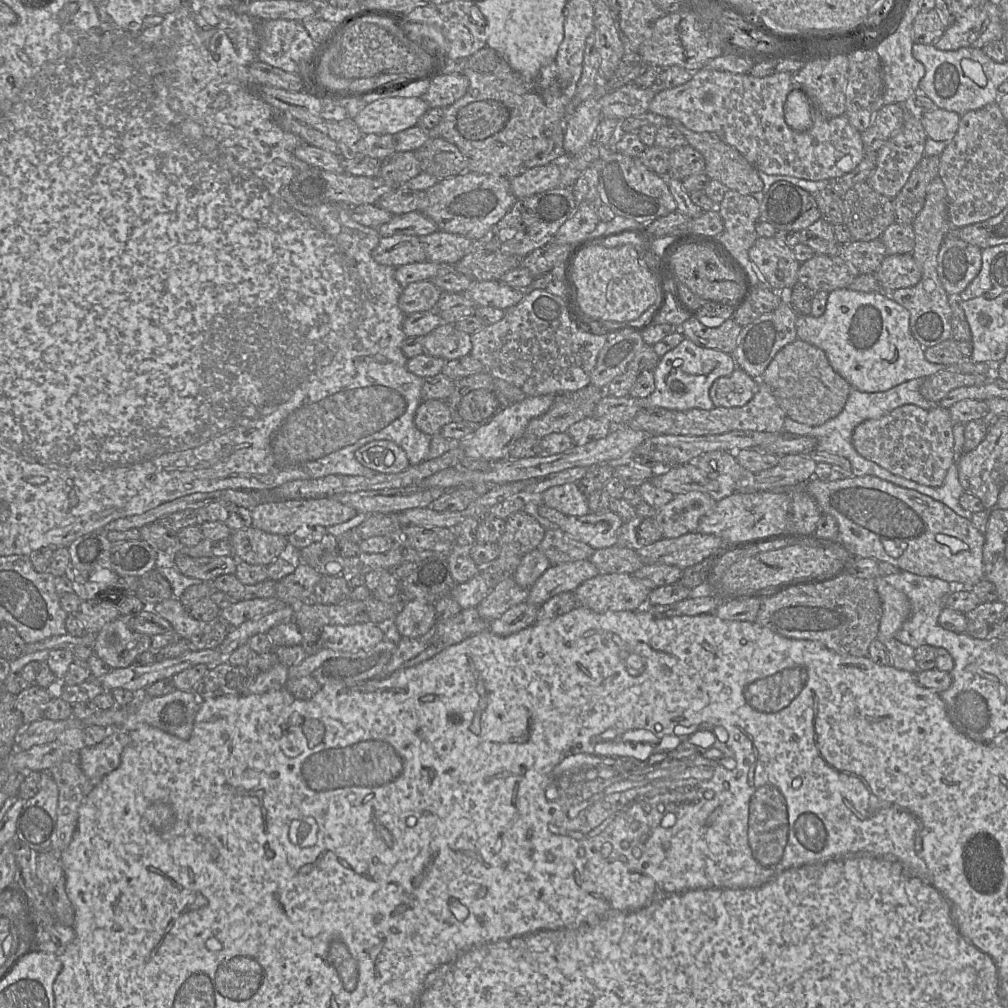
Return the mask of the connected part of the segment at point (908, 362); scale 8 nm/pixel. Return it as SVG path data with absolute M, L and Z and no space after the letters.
M849 288L837 289L828 293L826 310L820 317L801 315L796 320L797 339L805 341L823 350L830 365L853 388L861 392L884 392L906 381L926 378L940 371L952 371L962 374L996 375L1001 361L973 363L959 361L955 365L944 366L926 360L924 348L913 337L910 330L909 312L883 291L859 292Z

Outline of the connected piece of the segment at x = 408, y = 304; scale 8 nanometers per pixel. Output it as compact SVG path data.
M431 280L414 282L403 288L399 307L406 315L433 310L443 292Z

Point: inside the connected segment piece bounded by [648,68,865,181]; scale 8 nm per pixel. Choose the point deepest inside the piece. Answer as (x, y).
(747, 112)

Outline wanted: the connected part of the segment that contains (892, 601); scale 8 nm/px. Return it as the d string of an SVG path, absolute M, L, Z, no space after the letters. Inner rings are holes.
M882 576L872 580L882 601L882 616L876 639L885 642L900 630L911 612L907 596L888 584Z

